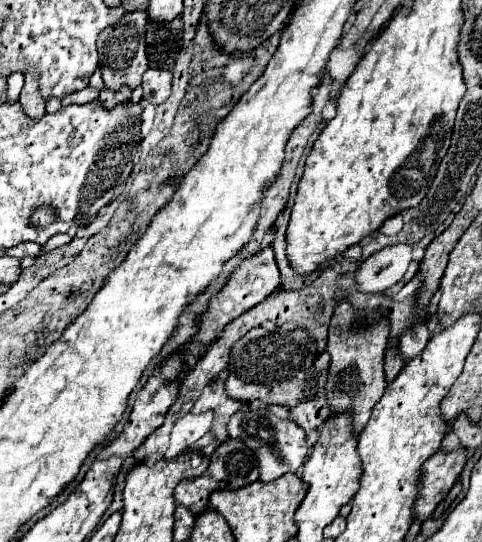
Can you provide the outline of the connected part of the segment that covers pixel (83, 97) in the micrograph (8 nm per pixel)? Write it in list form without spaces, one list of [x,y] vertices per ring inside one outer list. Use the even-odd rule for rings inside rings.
[[[85,88],[85,90],[79,90],[79,92],[73,92],[71,96],[67,96],[67,98],[63,98],[61,102],[63,102],[63,106],[71,106],[71,104],[89,104],[89,102],[93,102],[95,98],[99,96],[99,90],[93,90],[93,88]]]

